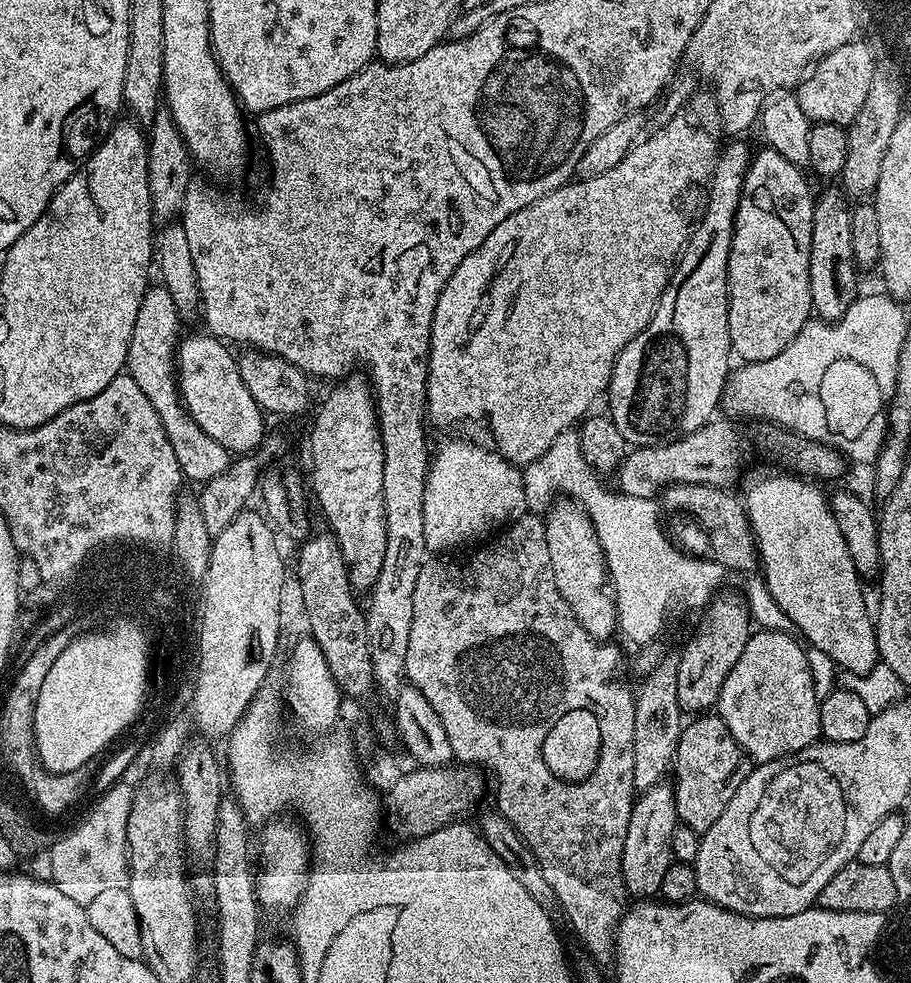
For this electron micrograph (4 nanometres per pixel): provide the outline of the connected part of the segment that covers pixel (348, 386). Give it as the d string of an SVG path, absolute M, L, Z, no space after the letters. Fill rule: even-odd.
M349 374L320 404L308 452L312 455L312 488L328 519L331 535L342 550L352 590L371 593L386 559L386 506L382 494L384 451L376 418L374 389L367 379Z

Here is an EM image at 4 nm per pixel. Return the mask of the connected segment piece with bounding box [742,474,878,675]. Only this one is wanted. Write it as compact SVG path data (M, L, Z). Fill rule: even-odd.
M796 474L787 475L788 476L776 476L773 480L764 480L761 484L754 485L753 488L749 490L748 497L743 497L742 500L744 511L747 512L748 521L752 527L752 535L756 537L758 568L759 571L764 571L762 581L773 596L774 602L790 616L792 623L796 624L796 632L799 633L811 647L822 650L824 654L828 654L837 669L854 675L866 675L867 672L878 663L878 655L876 651L876 626L874 616L871 611L868 613L868 604L864 601L863 590L860 589L862 577L856 572L854 562L850 558L850 550L846 550L846 538L842 538L842 530L838 530L838 524L832 513L829 497L826 495L826 492L824 496L823 490L820 489L823 487L821 487L819 483L813 482L811 479L801 478Z

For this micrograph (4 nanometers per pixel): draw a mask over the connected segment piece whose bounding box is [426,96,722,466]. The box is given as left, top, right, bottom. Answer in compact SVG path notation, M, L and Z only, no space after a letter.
M696 96L681 112L674 113L661 128L654 129L641 144L640 141L633 143L631 149L618 162L618 166L613 166L611 170L606 170L606 174L589 180L577 179L575 182L566 183L558 190L546 194L538 202L518 210L510 218L502 221L484 239L482 246L478 246L469 256L462 258L458 270L454 270L438 298L438 306L432 319L432 345L428 351L427 419L431 423L433 420L440 428L446 427L447 424L460 424L463 420L485 420L492 431L492 440L496 443L493 444L495 451L517 466L528 465L541 458L545 452L553 451L555 444L552 443L571 424L579 425L589 411L587 408L599 396L601 399L607 393L618 354L630 341L647 333L648 323L652 321L656 307L665 296L666 289L673 279L674 269L685 251L684 243L690 240L690 229L694 224L692 195L695 194L696 188L703 189L712 179L716 159L722 151L720 136L722 137L722 125L715 101L709 97L707 100L704 96Z

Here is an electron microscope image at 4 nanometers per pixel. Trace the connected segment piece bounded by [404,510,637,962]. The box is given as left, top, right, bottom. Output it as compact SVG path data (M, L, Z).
M532 510L525 512L522 518L512 521L499 535L489 539L487 543L480 546L485 546L485 548L477 547L475 550L472 550L477 550L477 552L472 552L469 556L462 557L461 560L448 560L452 558L425 559L422 570L418 570L418 583L414 585L414 622L410 622L410 646L406 646L404 674L407 683L412 684L418 690L422 690L422 698L426 698L426 702L430 702L430 706L434 706L434 714L438 714L438 718L442 718L442 726L446 730L446 738L450 738L453 757L461 765L475 766L477 769L483 770L490 777L490 780L490 775L492 775L492 780L496 783L495 807L512 823L514 830L518 830L518 834L526 842L526 846L532 851L534 858L538 858L538 866L542 866L542 874L546 877L546 882L550 882L550 890L554 890L554 894L556 895L556 903L559 911L562 910L568 915L568 920L572 923L572 928L576 931L577 938L584 943L584 948L588 951L585 953L597 962L603 962L603 960L611 961L616 946L616 925L619 924L621 916L626 911L626 903L624 904L626 893L624 890L624 875L622 874L622 850L626 846L626 826L630 826L632 802L637 795L636 787L634 786L634 710L636 709L636 697L633 685L631 688L626 681L619 680L618 678L620 674L620 652L615 648L615 643L601 642L588 636L586 630L578 622L574 610L566 602L566 598L562 598L562 594L554 582L554 570L550 562L550 546L546 546L546 528L543 519L539 515L537 517L535 515L537 513Z

